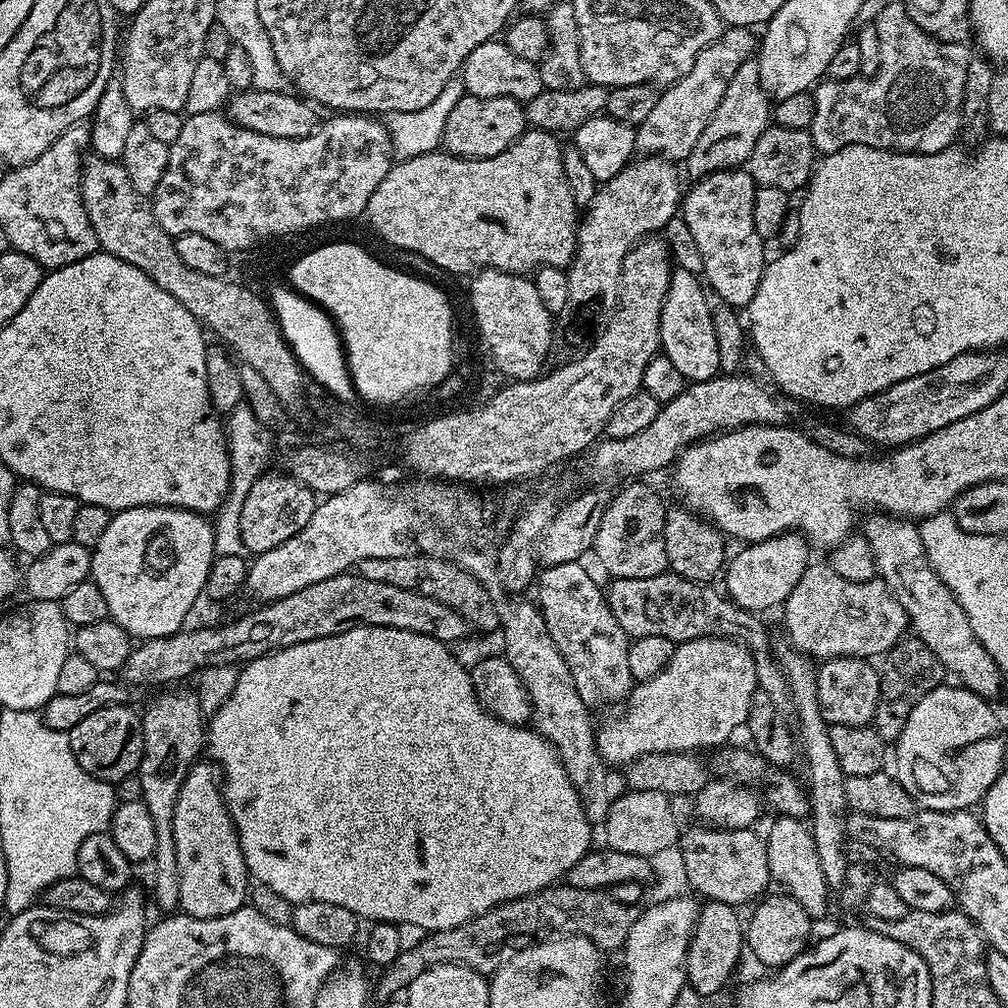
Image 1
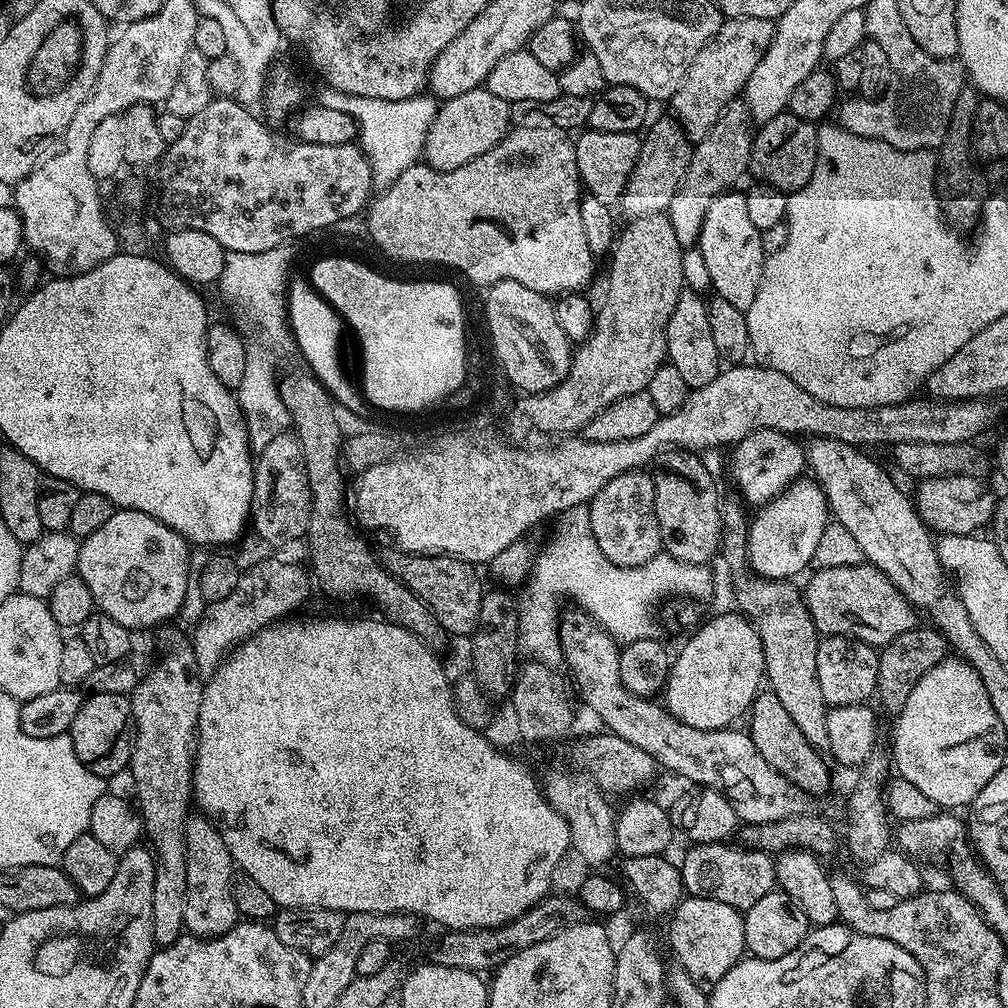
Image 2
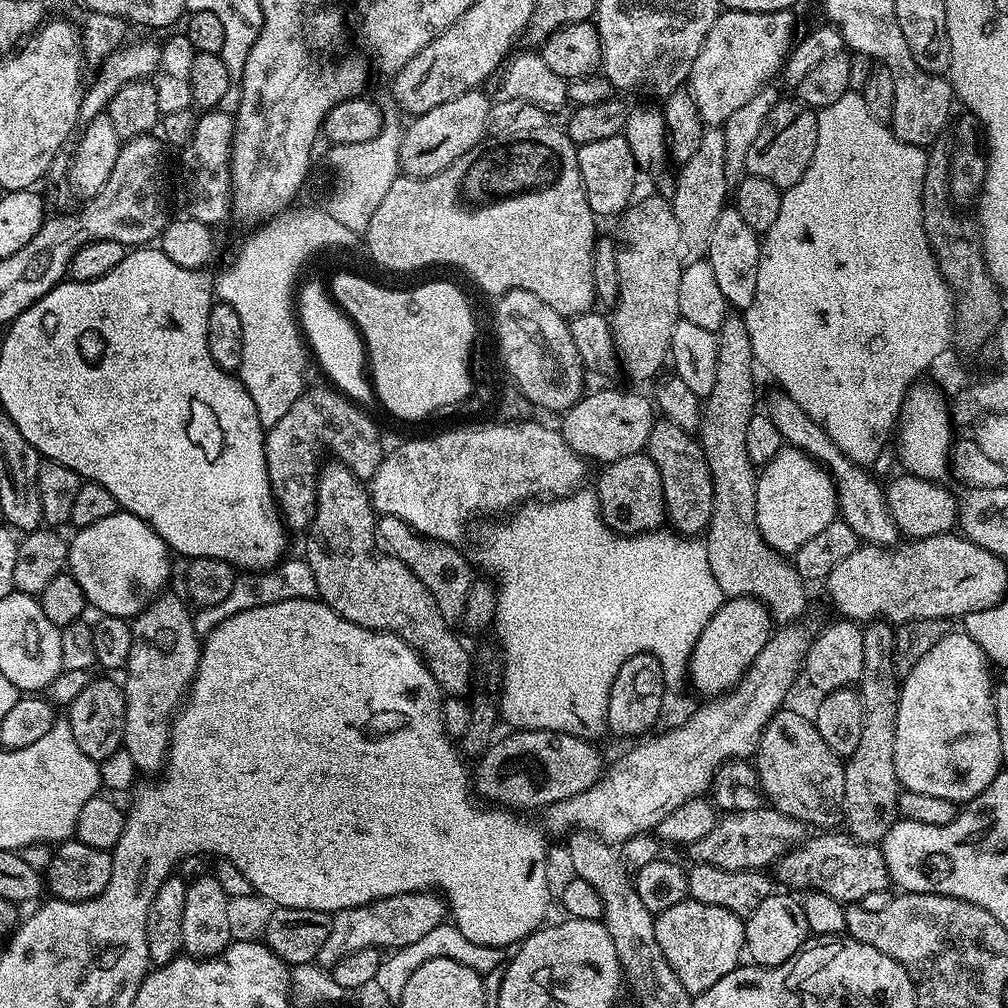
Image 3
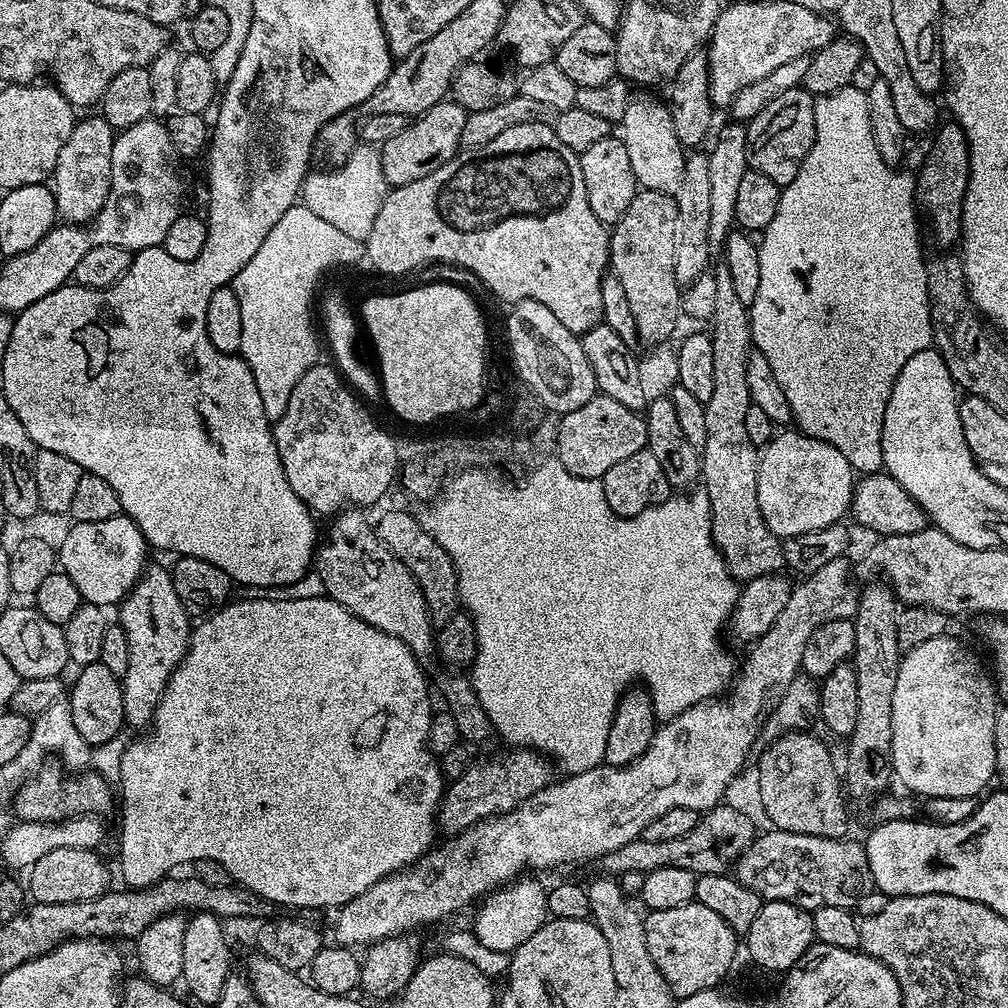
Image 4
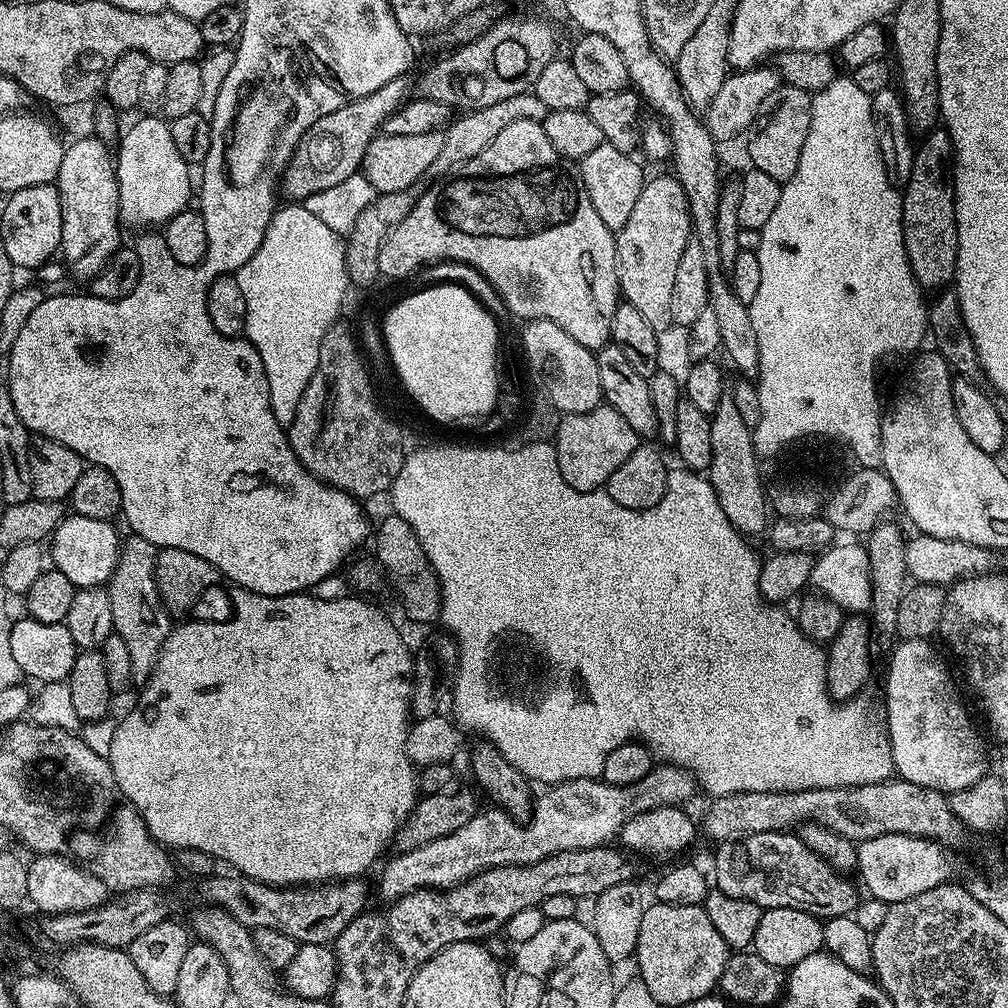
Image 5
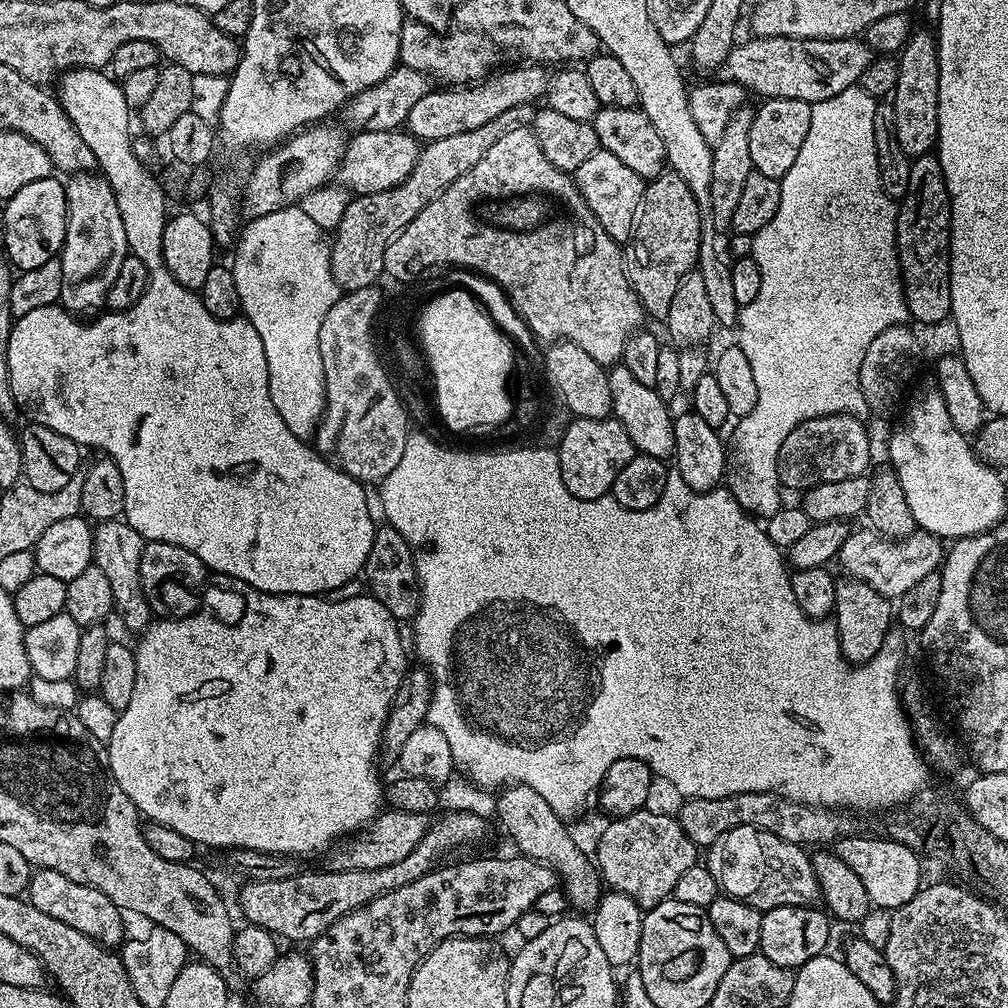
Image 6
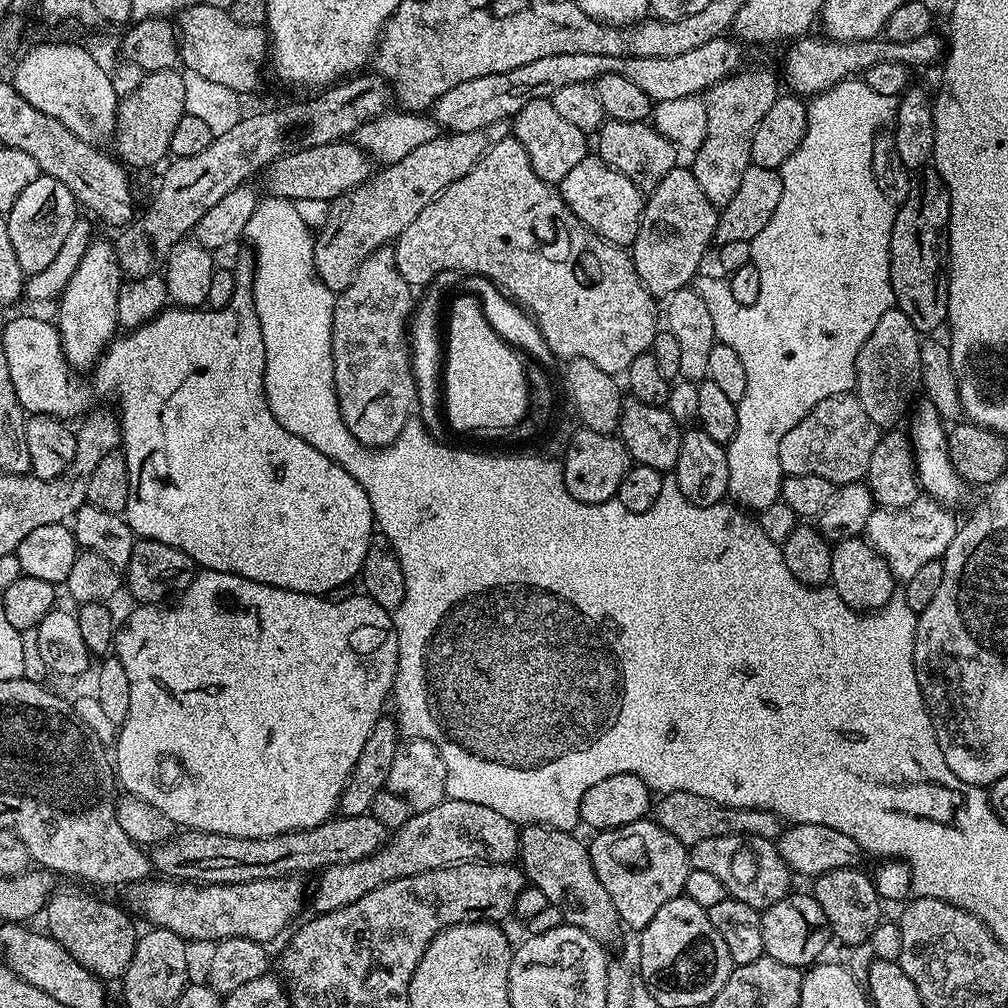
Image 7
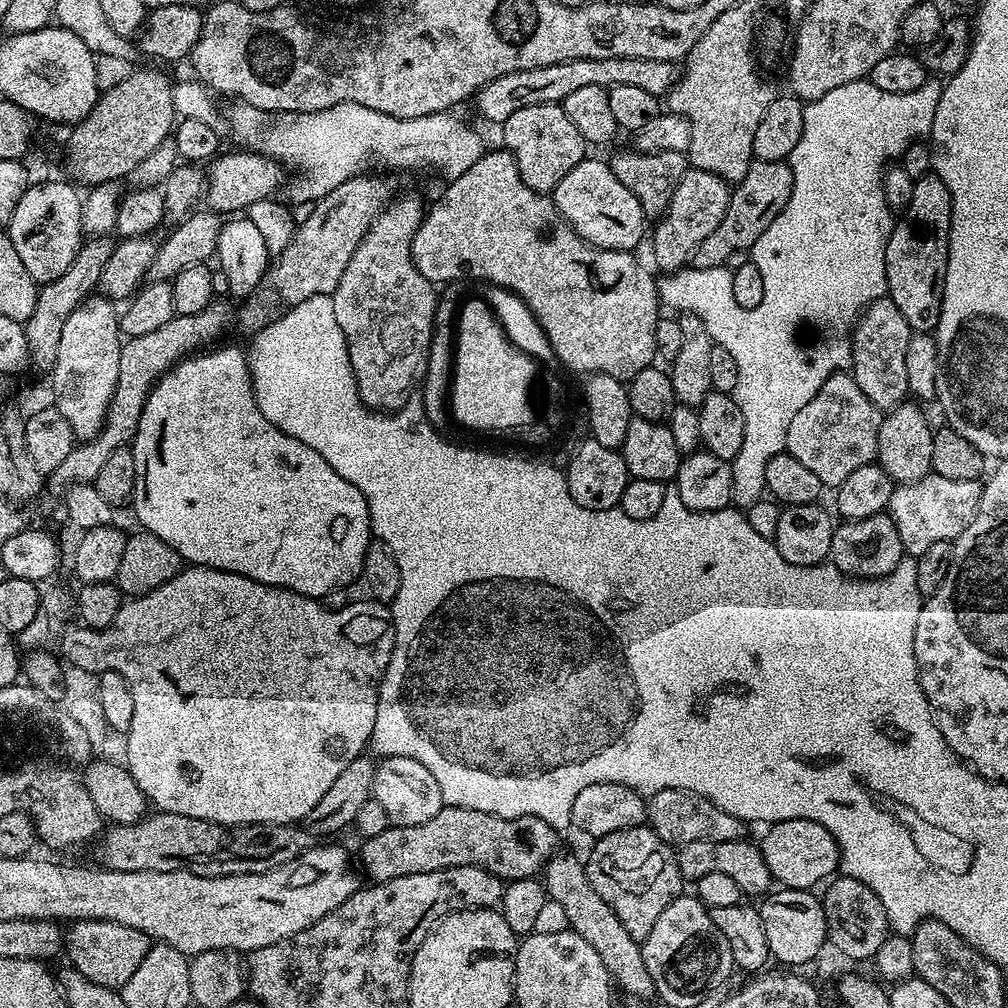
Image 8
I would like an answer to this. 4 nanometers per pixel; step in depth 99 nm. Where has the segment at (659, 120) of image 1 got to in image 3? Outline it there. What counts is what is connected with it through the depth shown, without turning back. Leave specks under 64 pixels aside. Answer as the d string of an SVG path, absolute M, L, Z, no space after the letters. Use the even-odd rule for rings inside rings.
M721 11L716 17L714 26L710 26L710 34L702 42L702 50L698 50L698 58L694 58L694 66L686 81L686 91L691 96L698 110L700 119L708 126L723 126L734 114L734 110L742 110L756 92L761 91L769 83L768 80L776 71L783 69L786 57L793 45L792 15L786 12L733 12Z

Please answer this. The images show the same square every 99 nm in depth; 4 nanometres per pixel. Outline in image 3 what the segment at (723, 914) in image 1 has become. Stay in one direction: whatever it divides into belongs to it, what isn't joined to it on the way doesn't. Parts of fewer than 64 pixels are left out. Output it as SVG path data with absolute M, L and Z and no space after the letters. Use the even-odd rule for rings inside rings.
M689 898L678 902L678 906L670 906L670 910L655 913L655 917L654 934L658 938L658 946L662 946L662 954L666 954L666 962L674 966L674 974L678 974L682 986L686 986L686 990L693 998L710 990L710 986L714 986L718 978L726 978L726 974L733 972L745 955L745 921L722 906L706 906L706 902Z

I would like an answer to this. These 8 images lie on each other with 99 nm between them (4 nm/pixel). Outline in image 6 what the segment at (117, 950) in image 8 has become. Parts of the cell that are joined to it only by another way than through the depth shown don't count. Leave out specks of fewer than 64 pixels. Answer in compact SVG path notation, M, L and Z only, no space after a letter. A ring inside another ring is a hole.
M45 868L33 871L32 880L28 883L26 898L42 914L50 914L50 918L58 918L58 922L66 922L66 926L74 926L74 930L82 930L90 939L97 940L105 948L119 949L126 939L124 933L125 913L102 890L94 890L94 886L82 886L78 882L70 882L58 870Z

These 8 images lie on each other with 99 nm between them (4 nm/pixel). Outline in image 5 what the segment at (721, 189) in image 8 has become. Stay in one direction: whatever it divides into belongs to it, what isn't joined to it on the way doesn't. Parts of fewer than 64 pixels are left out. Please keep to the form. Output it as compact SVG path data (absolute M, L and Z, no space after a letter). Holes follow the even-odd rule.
M675 175L645 179L642 194L638 194L638 203L630 219L620 232L615 233L616 271L620 274L623 299L630 306L635 306L656 332L664 331L674 323L670 314L674 277L678 274L682 250L686 250L693 236L692 214L686 190Z

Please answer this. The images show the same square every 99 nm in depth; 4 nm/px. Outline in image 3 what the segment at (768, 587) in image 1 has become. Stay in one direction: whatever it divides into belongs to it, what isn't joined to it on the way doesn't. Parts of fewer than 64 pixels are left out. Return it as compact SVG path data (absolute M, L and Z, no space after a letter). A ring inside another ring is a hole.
M784 446L779 454L763 467L756 479L756 525L766 541L775 552L794 554L814 534L819 534L830 522L837 519L838 505L836 503L836 484L826 467L821 466L806 453L798 449Z

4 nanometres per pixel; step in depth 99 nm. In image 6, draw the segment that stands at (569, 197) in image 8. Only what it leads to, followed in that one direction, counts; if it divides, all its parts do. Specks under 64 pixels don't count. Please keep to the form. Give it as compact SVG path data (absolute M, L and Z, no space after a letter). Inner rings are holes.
M599 147L574 174L576 189L582 194L586 206L598 218L598 222L610 234L610 238L617 244L624 246L632 239L632 229L636 226L636 217L640 211L640 203L644 197L646 181L630 166L625 166L615 154L610 154L606 149Z

